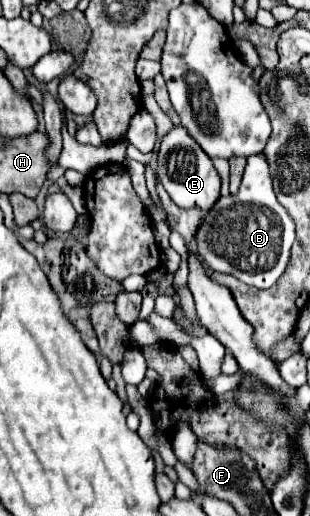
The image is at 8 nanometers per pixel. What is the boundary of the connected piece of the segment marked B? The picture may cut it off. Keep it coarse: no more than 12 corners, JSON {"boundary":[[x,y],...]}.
{"boundary":[[264,154],[202,220],[202,260],[254,288],[282,276],[294,222]]}

